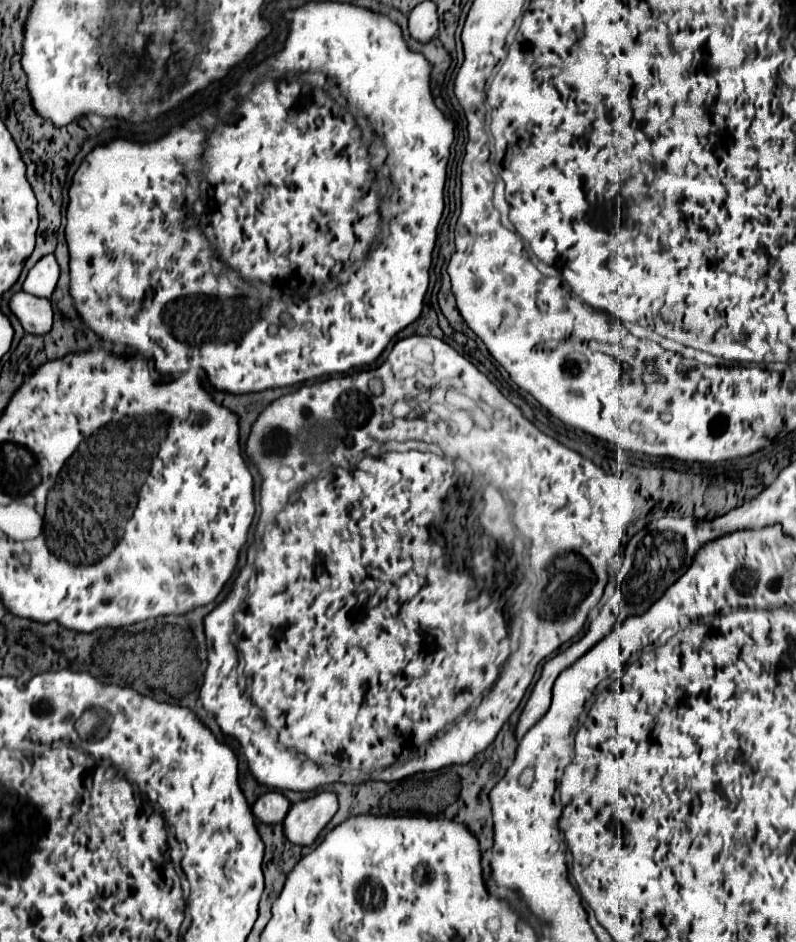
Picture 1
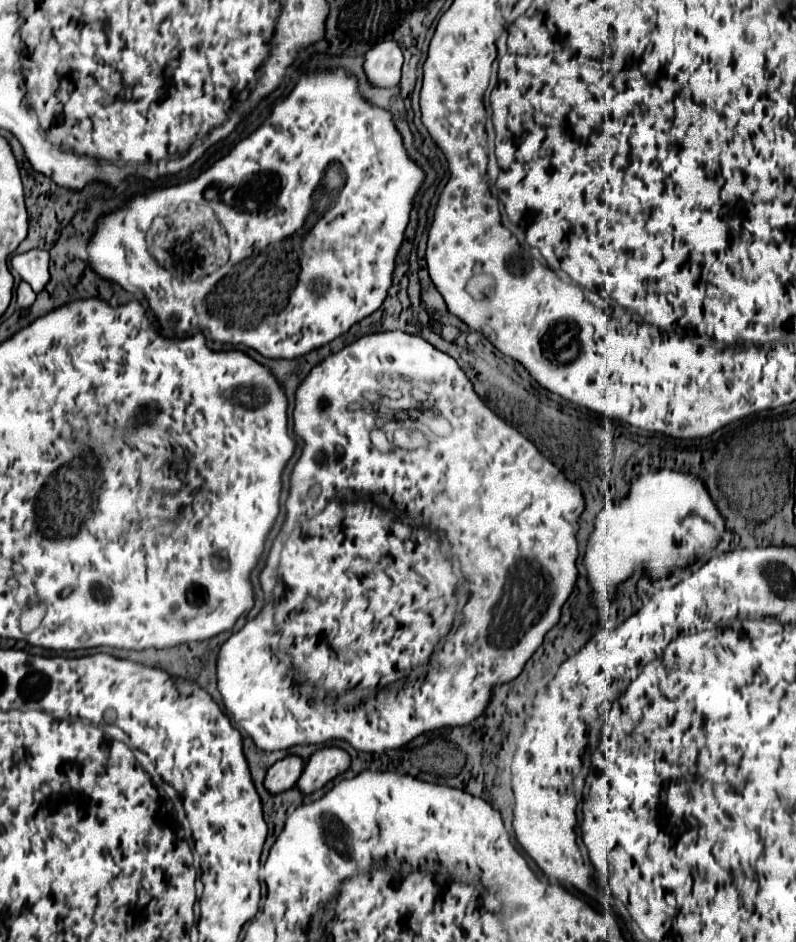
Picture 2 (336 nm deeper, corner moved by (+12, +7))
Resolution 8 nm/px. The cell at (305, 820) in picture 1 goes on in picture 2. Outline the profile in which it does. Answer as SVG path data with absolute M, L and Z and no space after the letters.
M334 746L320 748L306 762L302 776L296 782L296 788L304 796L310 796L316 790L324 788L336 776L344 774L348 768L350 768L350 756L346 750Z

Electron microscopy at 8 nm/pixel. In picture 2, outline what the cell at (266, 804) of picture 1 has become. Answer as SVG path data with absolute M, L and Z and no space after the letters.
M286 756L284 760L276 762L264 778L264 786L270 794L280 794L294 788L296 780L300 778L304 762L298 756Z

